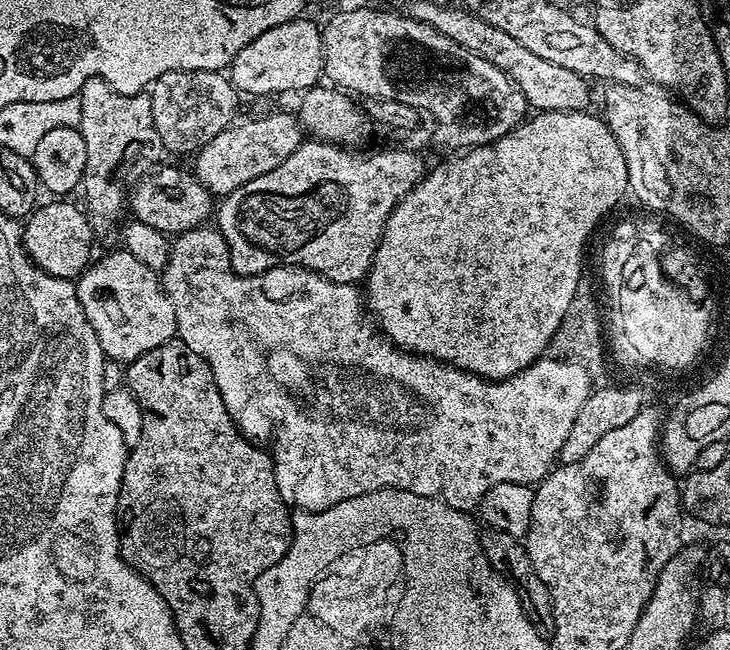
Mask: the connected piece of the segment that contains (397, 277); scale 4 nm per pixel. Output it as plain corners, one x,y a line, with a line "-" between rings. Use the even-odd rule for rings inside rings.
537,111
535,114
529,115
523,124
519,124
513,132
498,138
492,144
486,146
478,146
461,151
453,160
444,160
441,164
436,164
427,169
424,177
410,189
394,206
394,210
390,214
390,218
386,222
384,232
380,235
380,241
376,247
376,253
372,259
372,269
366,277
366,285
368,284
368,292
366,288
366,307
374,317
379,329
384,333
387,339
402,352
411,352
414,356
428,356
431,360
439,360
441,364
451,364
454,368
461,368
464,372
472,372
475,376
482,377
483,380
505,380
514,374
518,374
522,370
526,370
545,355
544,352
550,348
554,334
558,330
558,326
562,326
562,318
566,318
566,310
570,310
570,302
574,302
574,294
581,291
580,284
580,267
584,264
584,243
588,240
588,235
596,228
596,223
623,198
624,192
629,191
628,187
628,171
626,170
626,158
622,158
622,150
618,146
618,142
614,138
614,134
604,123
599,115
591,116
591,111
582,112
542,112

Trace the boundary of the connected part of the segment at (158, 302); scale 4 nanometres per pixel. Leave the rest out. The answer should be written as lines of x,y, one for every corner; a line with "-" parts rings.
118,250
118,252
110,253
109,256
102,257
100,261
98,260
89,263
83,274
75,281
78,302
90,322
90,326
94,326
94,334
102,346
105,357
109,361
121,360
121,365
127,366
142,354
162,346
176,336
174,306
164,293
161,277
134,258
134,255
125,250

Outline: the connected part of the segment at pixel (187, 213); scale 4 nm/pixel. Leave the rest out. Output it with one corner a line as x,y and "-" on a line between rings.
164,168
157,176
146,177
133,192
131,189
130,212
146,226
152,226
165,234
179,234
209,223
208,215
214,212
214,197
191,171

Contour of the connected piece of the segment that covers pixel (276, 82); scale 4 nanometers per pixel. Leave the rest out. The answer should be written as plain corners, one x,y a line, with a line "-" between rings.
297,18
287,20
270,30
266,34
258,34
250,46
242,46
230,65
230,79
240,94
249,92
252,96
272,96
275,92
303,93
309,88
317,87
321,83
324,71
324,37
321,25
312,20

